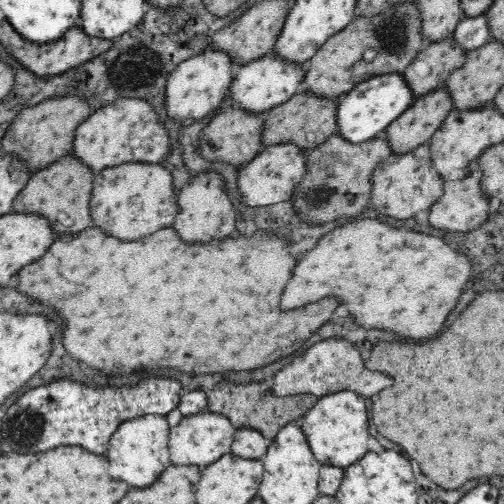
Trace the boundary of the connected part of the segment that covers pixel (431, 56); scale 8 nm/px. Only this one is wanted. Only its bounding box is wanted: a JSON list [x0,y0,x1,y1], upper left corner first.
[402,36,465,96]

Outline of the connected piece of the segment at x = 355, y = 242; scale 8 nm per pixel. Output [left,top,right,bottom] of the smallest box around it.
[282,218,472,338]

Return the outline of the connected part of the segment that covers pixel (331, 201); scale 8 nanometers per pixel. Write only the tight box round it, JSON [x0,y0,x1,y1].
[291,133,393,222]

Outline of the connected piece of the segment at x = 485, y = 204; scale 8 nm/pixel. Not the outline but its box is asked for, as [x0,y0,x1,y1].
[430,160,490,232]

